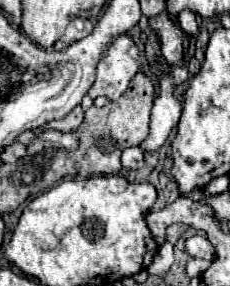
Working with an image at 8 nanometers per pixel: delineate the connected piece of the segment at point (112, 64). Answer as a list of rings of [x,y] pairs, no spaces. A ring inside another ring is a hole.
[[[121,34],[109,44],[105,56],[97,64],[97,78],[89,90],[89,96],[107,96],[109,100],[117,100],[137,72],[139,48],[129,34]]]

